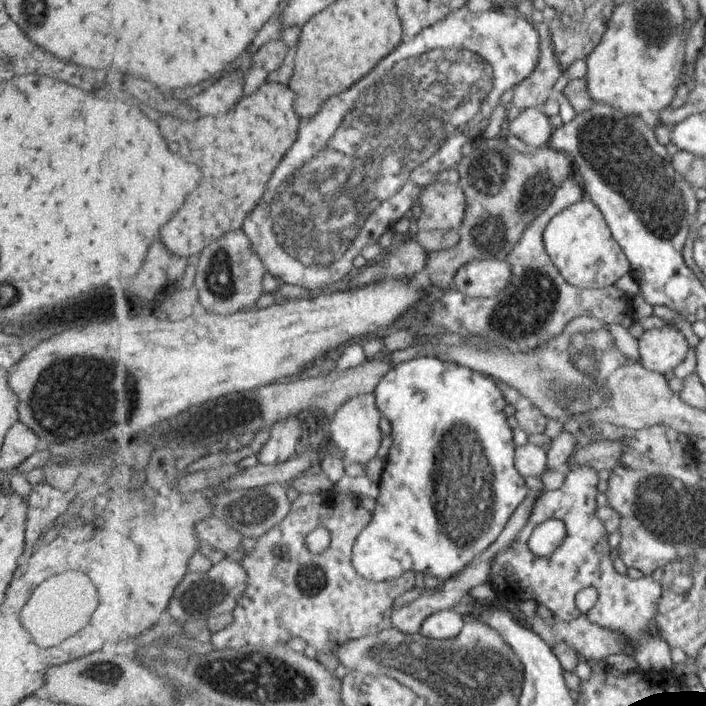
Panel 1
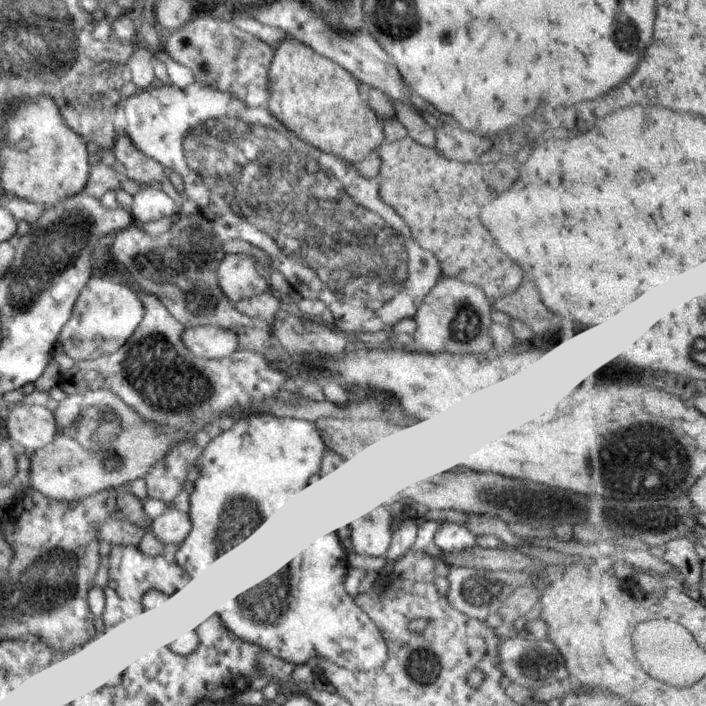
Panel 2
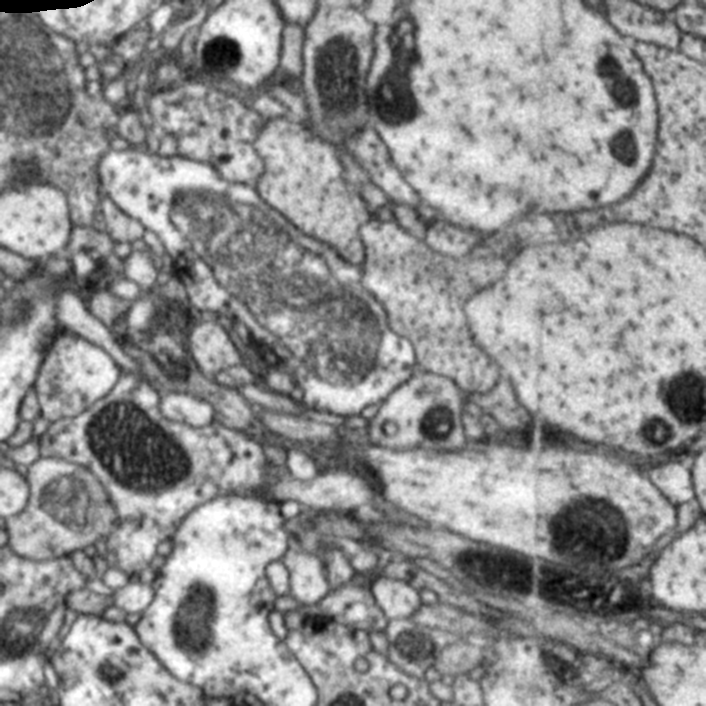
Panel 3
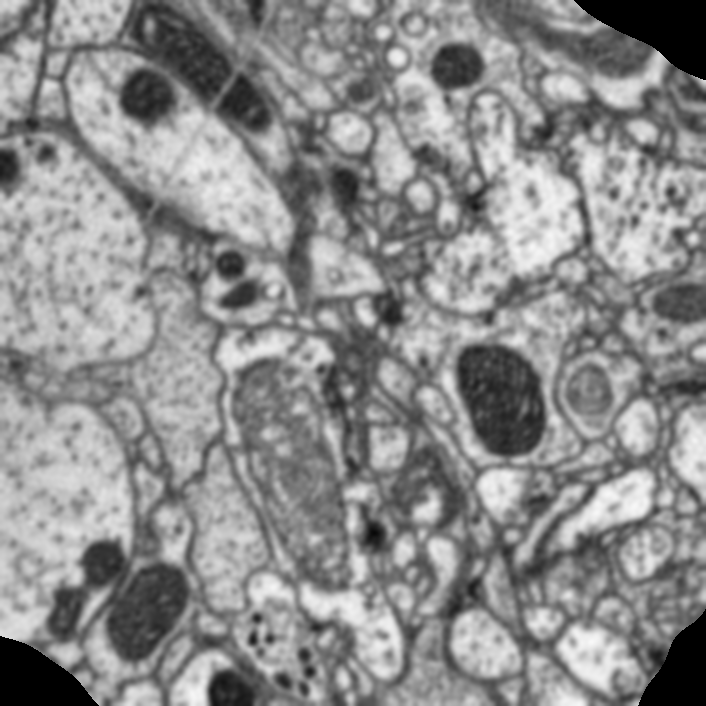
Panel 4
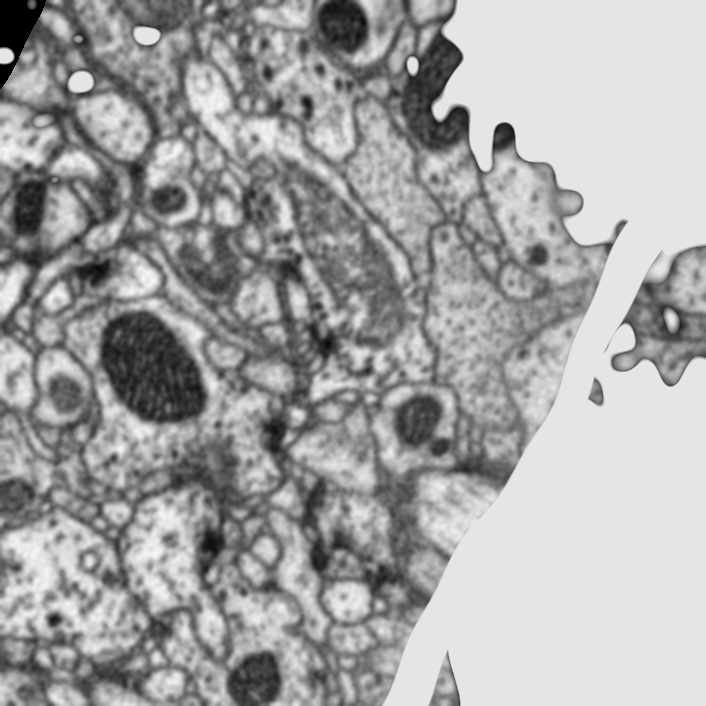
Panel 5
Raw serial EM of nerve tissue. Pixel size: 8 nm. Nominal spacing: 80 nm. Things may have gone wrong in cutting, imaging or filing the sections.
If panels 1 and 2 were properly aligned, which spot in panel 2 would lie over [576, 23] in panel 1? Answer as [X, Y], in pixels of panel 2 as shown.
[91, 103]

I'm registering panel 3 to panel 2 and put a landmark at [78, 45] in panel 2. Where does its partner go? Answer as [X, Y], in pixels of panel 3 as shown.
[68, 99]

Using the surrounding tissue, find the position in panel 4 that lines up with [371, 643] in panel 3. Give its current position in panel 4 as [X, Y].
[399, 117]

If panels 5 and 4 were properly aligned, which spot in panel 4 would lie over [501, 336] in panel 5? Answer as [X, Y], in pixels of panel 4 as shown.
[149, 358]

